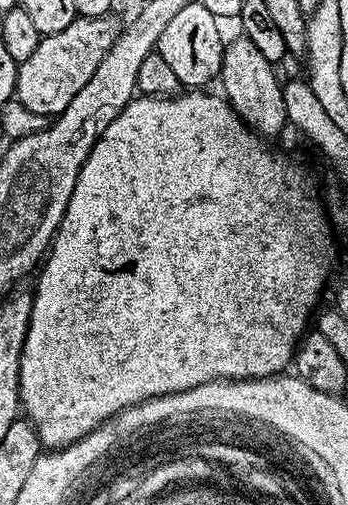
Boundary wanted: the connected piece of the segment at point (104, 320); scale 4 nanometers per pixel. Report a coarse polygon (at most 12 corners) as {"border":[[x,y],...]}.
{"border":[[219,94],[134,97],[32,291],[69,447],[293,362],[332,267]]}

